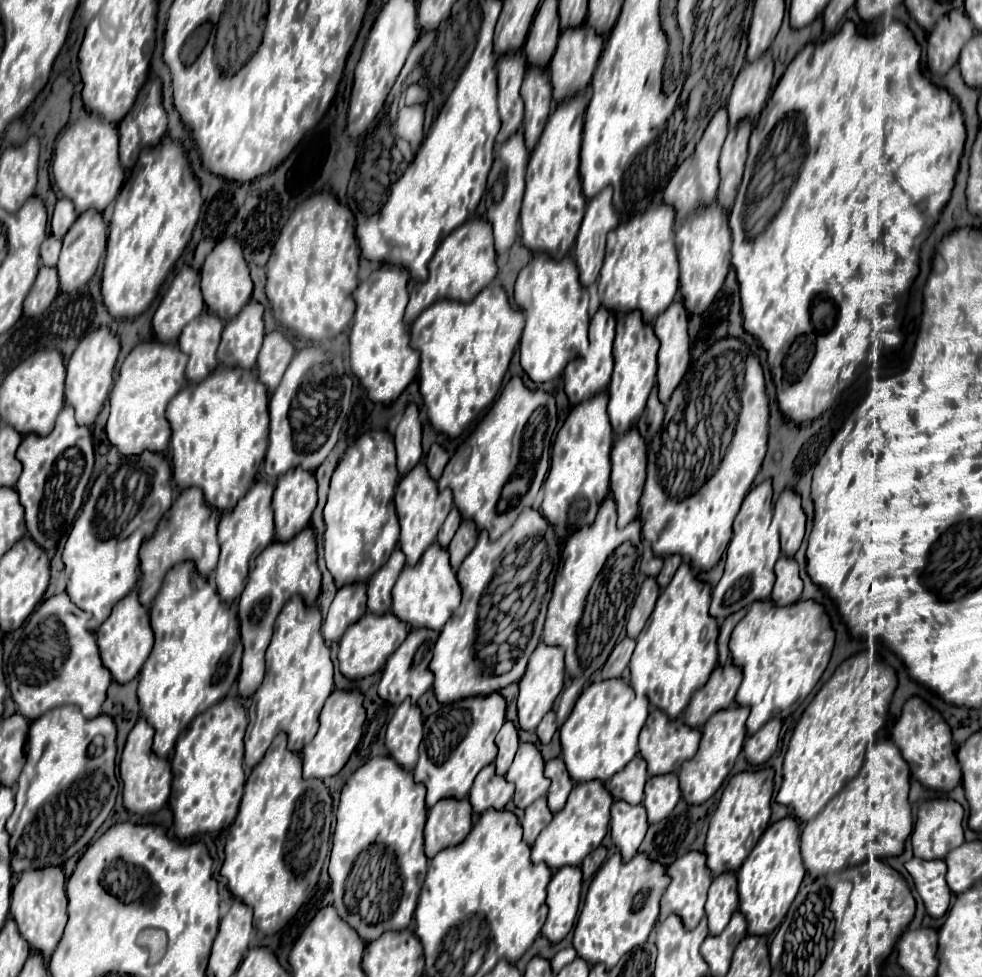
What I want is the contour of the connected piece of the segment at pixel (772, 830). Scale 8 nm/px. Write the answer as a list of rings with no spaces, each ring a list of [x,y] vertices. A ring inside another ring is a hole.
[[[786,817],[766,829],[738,871],[740,913],[748,923],[748,935],[770,935],[780,927],[780,921],[784,921],[792,901],[796,899],[804,875],[806,869],[800,857],[800,825],[796,819]]]

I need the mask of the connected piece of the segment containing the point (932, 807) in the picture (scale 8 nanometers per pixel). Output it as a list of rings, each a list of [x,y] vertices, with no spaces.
[[[934,799],[918,807],[918,819],[912,833],[914,857],[932,861],[946,855],[964,843],[962,829],[964,809],[956,801]]]

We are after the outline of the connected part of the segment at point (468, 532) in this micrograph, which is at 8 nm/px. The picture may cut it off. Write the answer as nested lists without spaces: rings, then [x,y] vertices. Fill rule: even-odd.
[[[462,521],[460,523],[460,529],[456,531],[450,547],[448,547],[448,553],[450,553],[450,565],[454,571],[458,571],[458,567],[462,565],[464,557],[474,549],[478,541],[478,529],[472,521]]]

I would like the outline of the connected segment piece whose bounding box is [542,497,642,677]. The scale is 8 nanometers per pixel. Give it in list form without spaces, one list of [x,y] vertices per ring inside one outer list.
[[[606,497],[604,503],[598,509],[596,521],[590,527],[576,531],[564,545],[562,561],[560,561],[558,575],[556,575],[556,581],[554,581],[554,593],[552,593],[552,599],[550,599],[550,605],[548,605],[548,617],[546,617],[542,641],[546,645],[564,649],[564,653],[566,653],[566,673],[570,677],[582,675],[578,655],[576,655],[576,643],[578,643],[576,629],[578,629],[578,623],[580,623],[582,613],[584,613],[588,591],[590,591],[594,579],[598,577],[598,573],[604,569],[606,559],[624,541],[632,541],[632,543],[640,541],[640,529],[642,529],[642,525],[638,521],[632,521],[628,527],[618,529],[616,527],[616,503],[614,503],[612,497]]]

